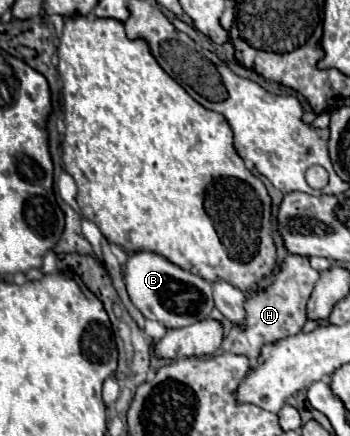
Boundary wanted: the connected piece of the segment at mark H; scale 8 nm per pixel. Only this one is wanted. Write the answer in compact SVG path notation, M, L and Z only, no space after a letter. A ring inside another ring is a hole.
M288 254L286 262L280 266L280 272L276 274L274 282L268 288L258 288L254 290L248 298L246 298L246 314L248 314L248 324L246 330L238 330L234 328L222 342L224 352L230 354L244 354L248 356L252 362L258 360L262 346L266 344L274 344L282 338L294 336L300 332L300 328L306 324L306 302L312 294L312 288L318 280L318 272L308 264L306 256L296 256L296 254Z

